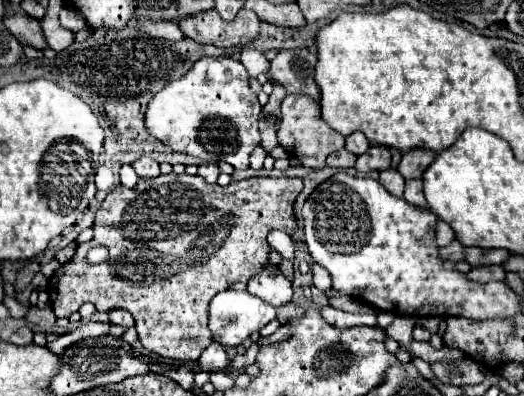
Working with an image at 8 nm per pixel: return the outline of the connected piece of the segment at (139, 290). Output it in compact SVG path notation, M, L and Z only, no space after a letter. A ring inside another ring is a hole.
M160 174L156 178L140 178L136 186L126 188L126 186L116 186L102 202L102 206L96 212L94 218L94 238L90 242L84 242L78 246L74 258L66 264L62 264L56 274L48 280L48 296L50 296L50 306L54 308L54 314L58 318L62 316L70 316L72 312L78 312L78 308L84 302L92 302L96 306L96 310L100 312L108 312L114 308L124 308L128 310L134 320L136 320L136 330L138 330L138 340L140 344L164 358L176 358L176 360L198 360L202 350L212 342L212 332L208 328L208 304L212 300L212 296L216 296L218 292L224 292L228 288L234 286L234 282L248 282L248 278L252 278L252 274L256 274L256 270L260 270L260 266L264 266L268 262L268 242L266 236L270 230L284 230L286 234L292 234L296 228L296 220L292 214L292 206L296 196L302 192L302 178L246 178L240 182L232 182L228 186L220 186L220 184L208 184L202 176L190 176L190 174ZM92 246L106 246L110 250L110 256L106 262L98 264L98 266L86 266L86 252Z

